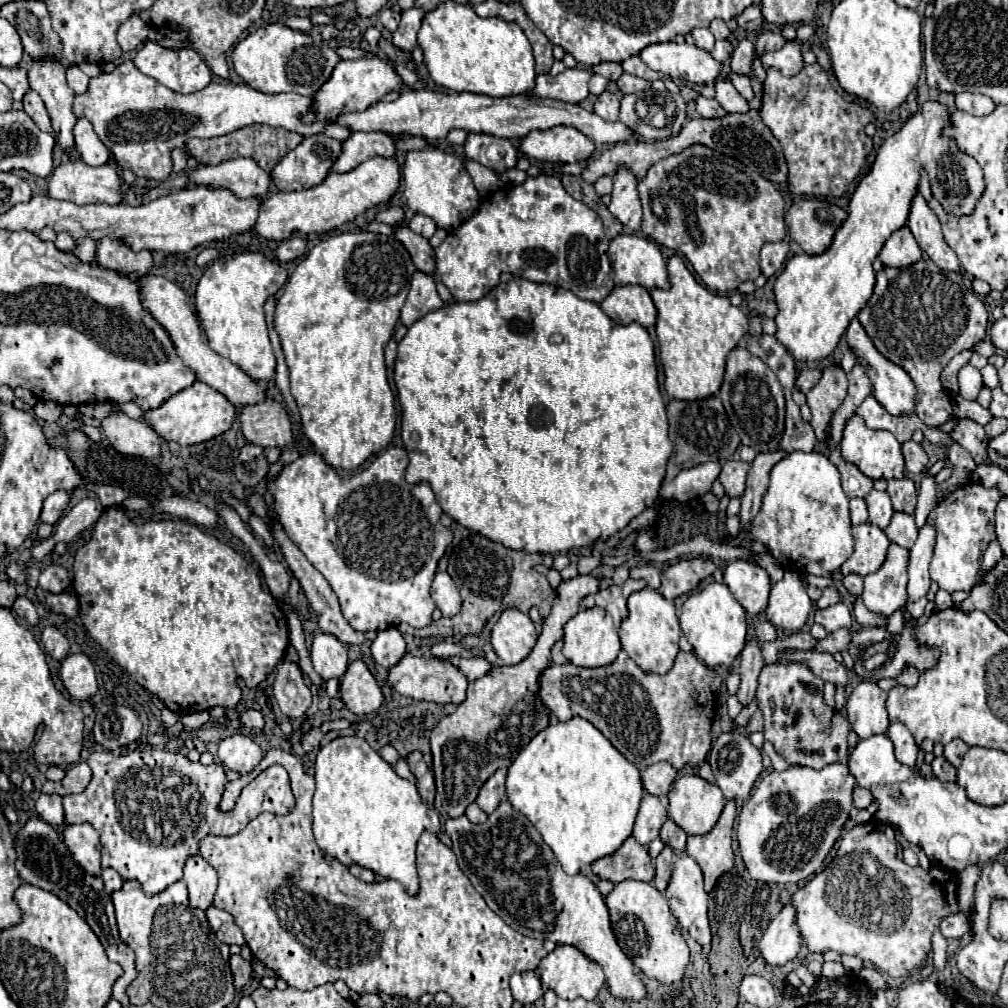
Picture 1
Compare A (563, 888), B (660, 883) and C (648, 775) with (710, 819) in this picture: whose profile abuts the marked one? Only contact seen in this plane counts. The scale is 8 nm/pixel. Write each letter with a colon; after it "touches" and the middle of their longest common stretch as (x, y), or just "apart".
A: apart
B: apart
C: touches (671, 786)

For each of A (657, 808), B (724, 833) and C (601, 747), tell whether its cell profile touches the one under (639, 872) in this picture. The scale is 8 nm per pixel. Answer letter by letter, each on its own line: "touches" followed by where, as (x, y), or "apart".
A: touches (637, 841)
B: apart
C: touches (609, 854)

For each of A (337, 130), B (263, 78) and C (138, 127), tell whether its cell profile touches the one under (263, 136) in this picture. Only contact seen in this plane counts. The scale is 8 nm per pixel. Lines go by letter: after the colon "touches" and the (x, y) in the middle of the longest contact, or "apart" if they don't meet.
A: apart
B: apart
C: touches (241, 128)

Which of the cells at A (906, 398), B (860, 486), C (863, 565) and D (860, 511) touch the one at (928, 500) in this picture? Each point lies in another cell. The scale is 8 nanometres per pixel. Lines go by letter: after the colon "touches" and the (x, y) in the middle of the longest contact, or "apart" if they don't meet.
A: apart
B: apart
C: apart
D: apart

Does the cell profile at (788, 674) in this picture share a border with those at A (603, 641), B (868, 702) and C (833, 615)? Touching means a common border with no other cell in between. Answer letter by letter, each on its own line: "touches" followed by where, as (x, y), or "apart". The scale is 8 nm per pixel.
A: apart
B: touches (847, 720)
C: apart

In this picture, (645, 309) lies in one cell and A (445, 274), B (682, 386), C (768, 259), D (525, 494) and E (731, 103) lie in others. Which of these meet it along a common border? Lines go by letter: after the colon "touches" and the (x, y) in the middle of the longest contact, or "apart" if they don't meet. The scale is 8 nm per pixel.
A: touches (607, 294)
B: touches (654, 305)
C: apart
D: touches (620, 321)
E: apart

